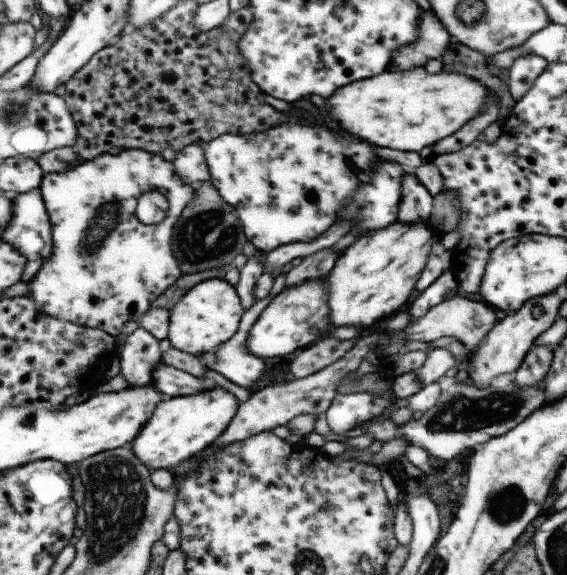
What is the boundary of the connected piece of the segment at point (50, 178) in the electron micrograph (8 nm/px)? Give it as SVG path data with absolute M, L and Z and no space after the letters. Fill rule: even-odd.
M124 150L122 154L114 156L114 154L102 154L94 158L92 161L81 161L70 170L64 173L49 173L45 174L42 178L40 189L40 195L49 217L49 222L52 228L52 251L42 267L28 283L28 298L30 298L36 309L45 316L59 319L60 321L70 322L78 324L79 326L91 327L103 329L112 337L119 337L122 333L124 324L130 321L139 321L140 318L153 306L153 303L168 289L172 287L172 284L181 278L183 273L178 269L178 264L172 255L170 249L170 242L172 239L172 232L175 229L176 222L180 218L180 214L184 211L184 208L192 201L194 197L195 187L182 183L182 180L174 173L172 162L166 162L160 156L154 156L154 154L148 154L144 150ZM149 191L159 191L166 196L169 201L169 210L167 216L156 225L144 225L136 219L136 208L138 198L142 194Z

